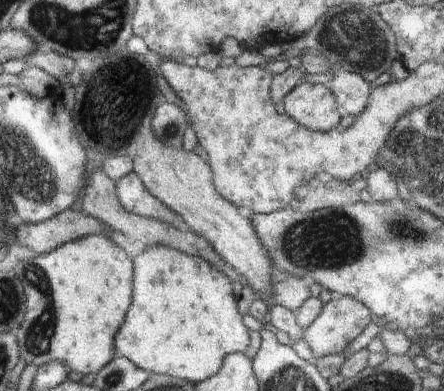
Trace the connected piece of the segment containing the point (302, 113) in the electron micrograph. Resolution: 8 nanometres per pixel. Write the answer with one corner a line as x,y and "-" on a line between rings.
309,79
300,82
294,89
291,89
283,101
288,117
312,131
324,131
326,133
330,129
335,129
342,117
331,90
326,88
324,84
313,84

